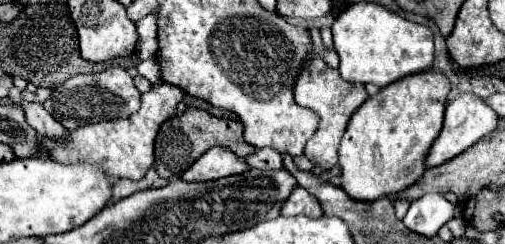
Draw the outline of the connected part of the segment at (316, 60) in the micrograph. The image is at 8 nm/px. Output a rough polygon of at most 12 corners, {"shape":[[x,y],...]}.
{"shape":[[312,47],[294,101],[318,129],[304,155],[320,169],[338,163],[350,115],[368,99]]}

